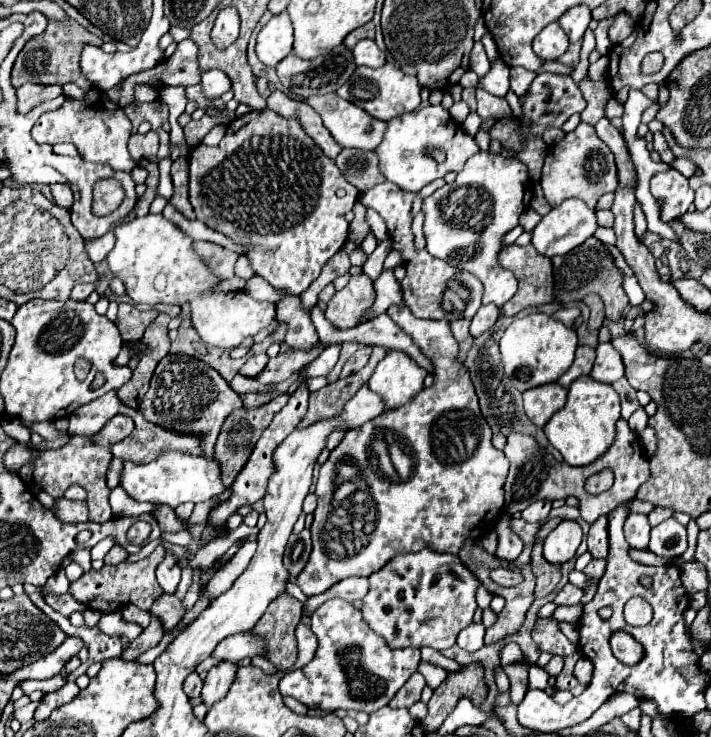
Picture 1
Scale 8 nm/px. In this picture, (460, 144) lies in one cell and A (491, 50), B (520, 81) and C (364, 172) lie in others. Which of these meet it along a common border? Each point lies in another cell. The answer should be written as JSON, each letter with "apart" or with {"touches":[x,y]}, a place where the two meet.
{"A":"apart","B":"apart","C":{"touches":[378,165]}}

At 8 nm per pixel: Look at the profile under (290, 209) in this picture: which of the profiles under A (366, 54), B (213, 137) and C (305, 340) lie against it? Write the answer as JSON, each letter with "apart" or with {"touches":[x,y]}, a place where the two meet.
{"A":"apart","B":{"touches":[219,142]},"C":{"touches":[292,295]}}

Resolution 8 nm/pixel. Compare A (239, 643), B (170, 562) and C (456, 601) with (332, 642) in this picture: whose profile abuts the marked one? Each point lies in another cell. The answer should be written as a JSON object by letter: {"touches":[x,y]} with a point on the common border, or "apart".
{"A":"apart","B":"apart","C":{"touches":[382,636]}}

